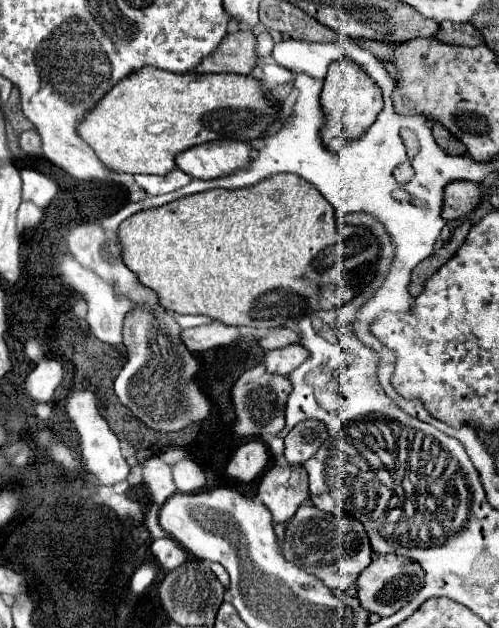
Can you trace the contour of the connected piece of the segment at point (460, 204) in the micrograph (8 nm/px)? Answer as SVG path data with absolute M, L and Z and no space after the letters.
M451 181L445 187L441 217L445 221L453 221L453 219L465 217L479 205L479 199L481 199L481 191L479 191L477 183Z

